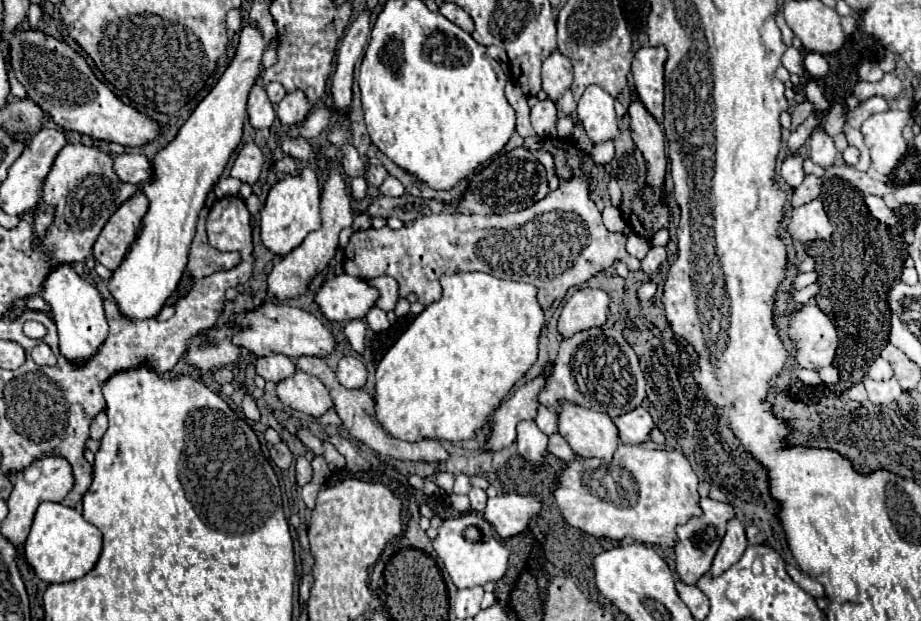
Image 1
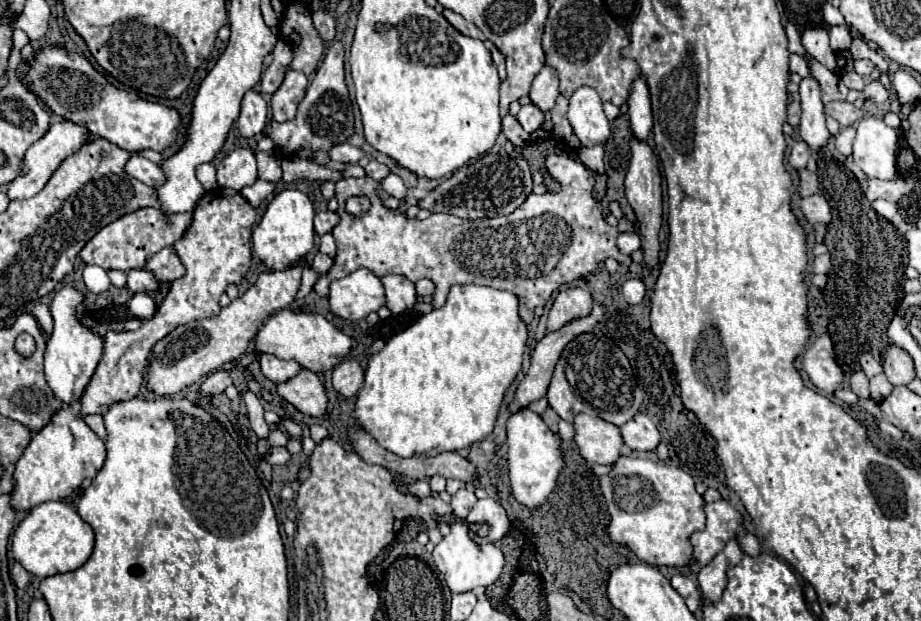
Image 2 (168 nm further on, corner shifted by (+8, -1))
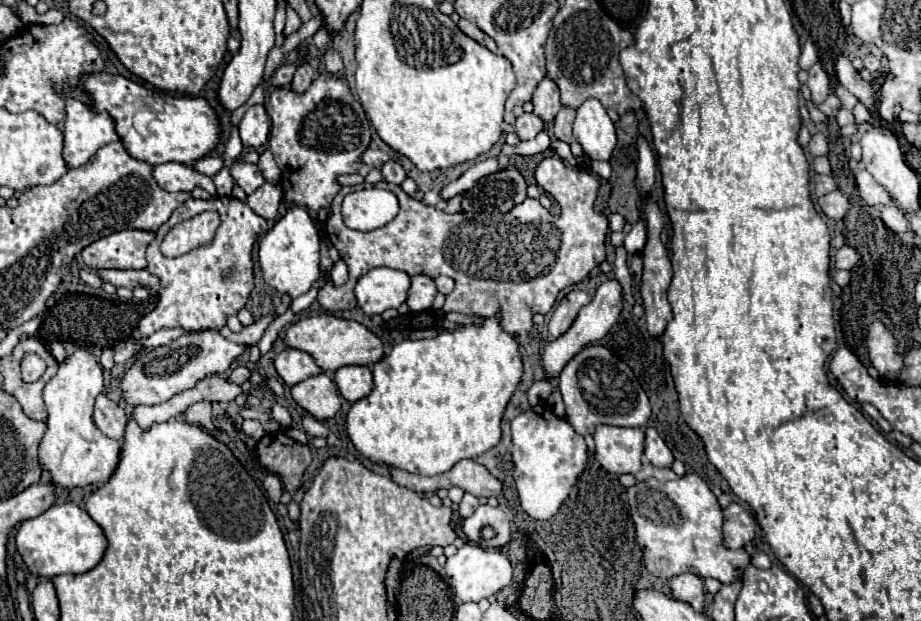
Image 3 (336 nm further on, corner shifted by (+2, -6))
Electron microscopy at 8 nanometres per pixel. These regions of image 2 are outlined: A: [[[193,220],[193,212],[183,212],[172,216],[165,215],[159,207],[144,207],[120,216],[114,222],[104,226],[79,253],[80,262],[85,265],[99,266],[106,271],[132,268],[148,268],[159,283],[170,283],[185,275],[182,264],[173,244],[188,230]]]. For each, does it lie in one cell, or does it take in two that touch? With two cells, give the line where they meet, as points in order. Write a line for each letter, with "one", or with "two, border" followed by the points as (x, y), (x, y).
A: two, border (172, 247), (164, 246), (148, 260), (145, 266)

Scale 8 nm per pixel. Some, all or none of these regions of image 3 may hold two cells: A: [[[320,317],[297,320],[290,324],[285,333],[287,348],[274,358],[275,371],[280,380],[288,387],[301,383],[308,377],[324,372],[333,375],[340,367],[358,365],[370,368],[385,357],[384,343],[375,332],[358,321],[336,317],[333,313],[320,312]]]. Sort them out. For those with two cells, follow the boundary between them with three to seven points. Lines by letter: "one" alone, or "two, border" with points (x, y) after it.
A: two, border (288, 347), (305, 350), (323, 371)

